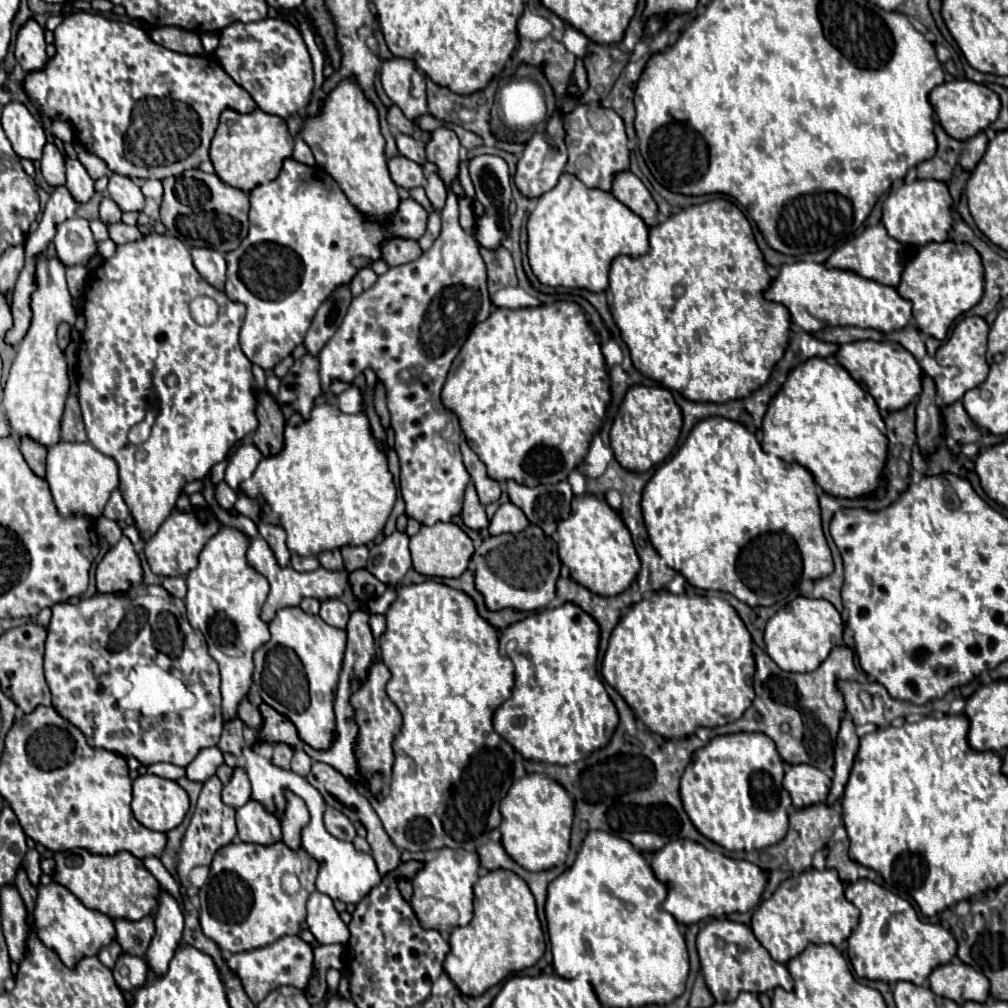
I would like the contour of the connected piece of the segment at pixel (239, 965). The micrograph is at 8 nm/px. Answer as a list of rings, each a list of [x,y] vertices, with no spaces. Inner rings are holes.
[[[283,936],[263,948],[229,954],[225,958],[225,964],[233,974],[239,976],[241,986],[251,1002],[259,1004],[271,990],[277,990],[281,986],[295,986],[299,990],[305,990],[309,986],[313,974],[313,948],[299,936]]]

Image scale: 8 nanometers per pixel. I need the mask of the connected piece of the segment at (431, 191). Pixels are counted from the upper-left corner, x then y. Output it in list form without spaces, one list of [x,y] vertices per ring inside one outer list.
[[[429,174],[427,176],[427,184],[425,184],[425,192],[429,202],[433,204],[435,212],[441,212],[445,206],[445,198],[447,198],[447,188],[443,186],[443,180],[437,174]]]

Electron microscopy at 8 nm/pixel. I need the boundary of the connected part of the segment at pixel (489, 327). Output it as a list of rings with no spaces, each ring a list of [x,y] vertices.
[[[561,300],[561,302],[555,302],[551,306],[537,306],[537,308],[519,308],[519,310],[497,308],[485,322],[479,322],[471,330],[469,338],[465,340],[459,356],[455,358],[455,362],[449,370],[447,382],[445,382],[443,392],[441,392],[441,400],[443,400],[443,406],[459,418],[459,426],[465,434],[465,440],[471,446],[471,450],[479,456],[479,460],[487,466],[489,478],[493,478],[497,482],[515,480],[517,484],[535,488],[539,484],[557,484],[561,480],[567,480],[569,472],[575,470],[583,462],[583,458],[587,456],[589,444],[591,444],[593,436],[599,432],[601,422],[603,422],[605,412],[607,412],[607,406],[611,402],[611,382],[609,382],[605,358],[601,354],[597,336],[591,330],[585,314],[581,312],[581,308],[575,302],[563,302]]]

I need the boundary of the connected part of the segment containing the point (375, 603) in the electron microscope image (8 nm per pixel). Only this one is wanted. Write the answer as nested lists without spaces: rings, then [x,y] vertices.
[[[387,590],[381,598],[373,598],[371,602],[367,602],[367,610],[371,614],[385,614],[389,610],[389,606],[391,606],[393,600],[395,600],[395,592]]]

